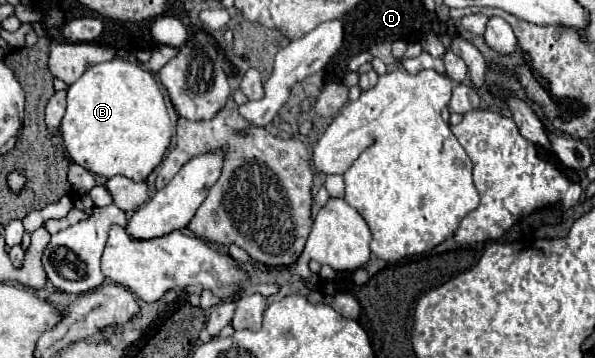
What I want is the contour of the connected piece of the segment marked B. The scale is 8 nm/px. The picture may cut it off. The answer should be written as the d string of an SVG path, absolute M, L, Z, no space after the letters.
M113 58L103 64L95 64L69 86L67 112L61 122L61 138L67 154L75 164L81 164L89 172L101 178L113 178L117 174L131 180L145 180L153 168L161 162L173 136L173 124L165 106L165 92L149 70L143 70L133 58Z

